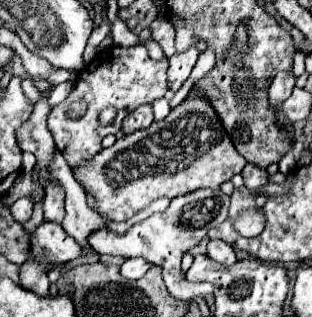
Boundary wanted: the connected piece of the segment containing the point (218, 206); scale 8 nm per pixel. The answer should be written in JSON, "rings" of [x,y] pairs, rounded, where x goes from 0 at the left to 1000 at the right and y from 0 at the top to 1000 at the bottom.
{"rings":[[[644,596],[619,603],[606,615],[567,621],[548,634],[542,659],[529,672],[497,672],[478,691],[439,703],[420,716],[401,741],[369,741],[362,729],[311,729],[285,748],[292,779],[324,804],[388,804],[388,811],[458,811],[490,836],[522,842],[522,880],[554,937],[663,937],[683,931],[676,893],[606,893],[580,868],[580,811],[638,773],[651,748],[663,748],[670,722],[708,710],[728,691],[734,666],[734,615],[721,615],[708,596]]]}

